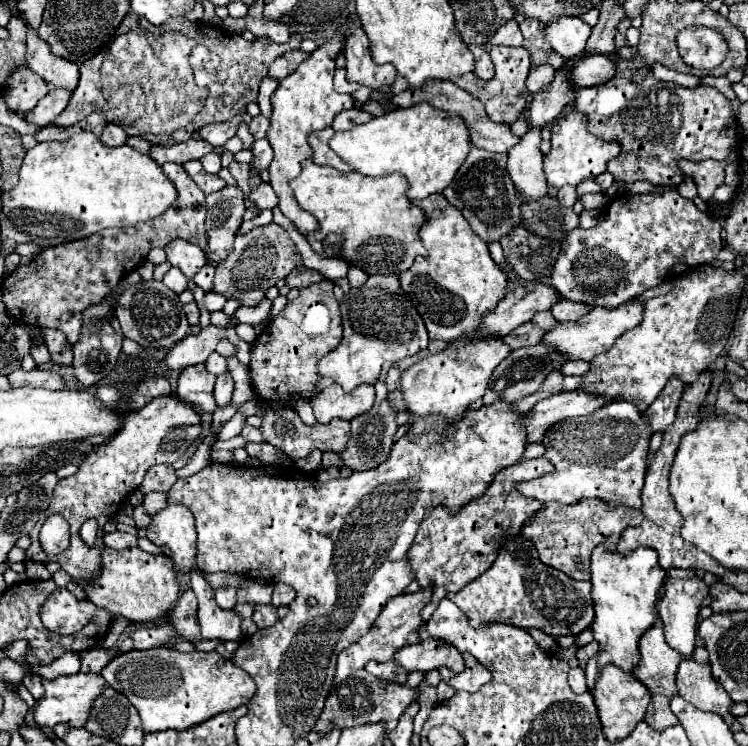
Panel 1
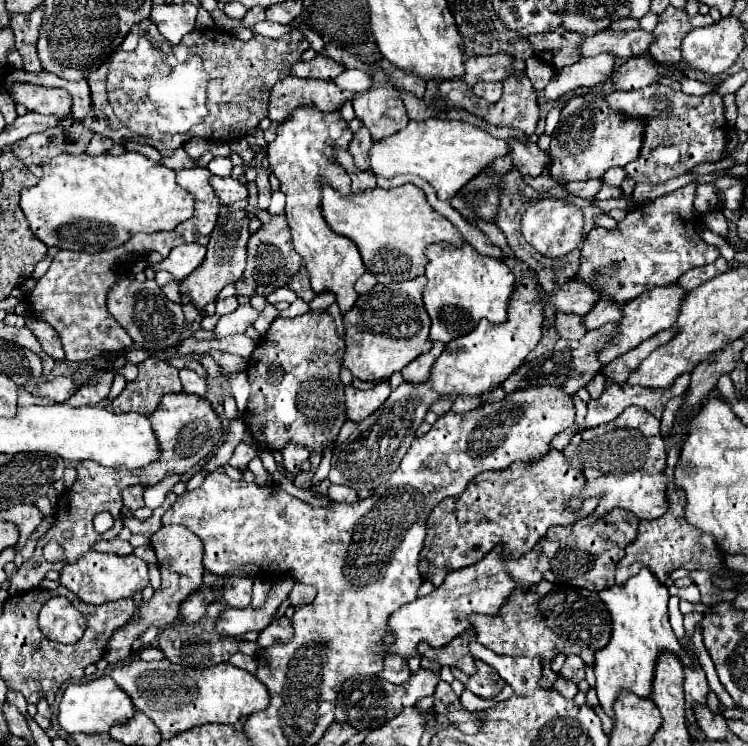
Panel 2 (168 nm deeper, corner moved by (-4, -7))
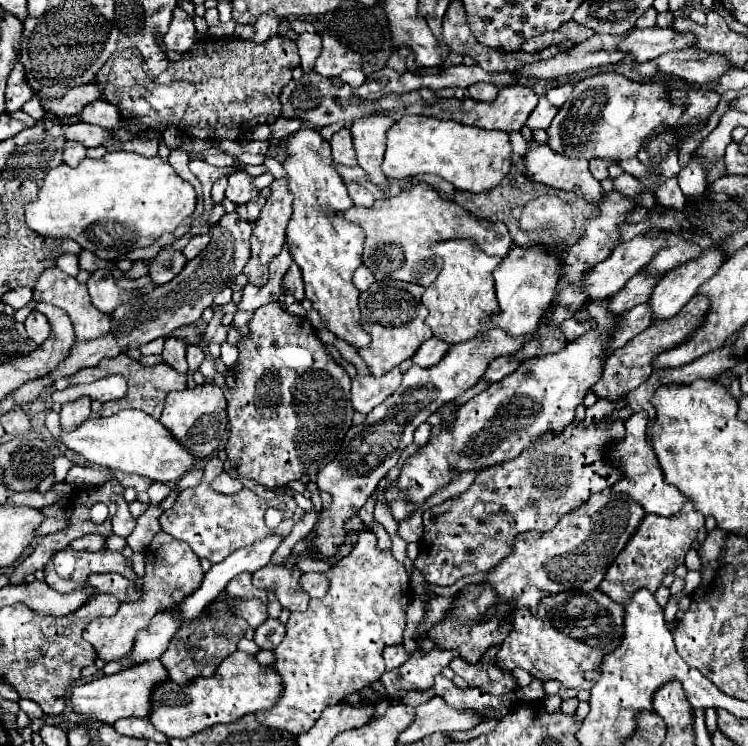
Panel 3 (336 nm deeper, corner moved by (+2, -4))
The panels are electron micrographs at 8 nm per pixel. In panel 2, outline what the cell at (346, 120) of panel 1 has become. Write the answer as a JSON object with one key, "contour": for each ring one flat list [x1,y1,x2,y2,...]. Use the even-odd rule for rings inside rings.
{"contour":[[360,127,360,129,354,133,354,137,352,137,348,149,350,149,350,153,352,153,354,161,356,161,356,167,358,167,358,169,364,169,364,171,368,169,368,161,366,161,368,145,372,145,370,131,368,131,366,127]]}

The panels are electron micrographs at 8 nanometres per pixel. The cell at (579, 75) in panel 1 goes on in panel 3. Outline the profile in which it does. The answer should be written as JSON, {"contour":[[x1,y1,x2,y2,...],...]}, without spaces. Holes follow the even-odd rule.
{"contour":[[686,48,678,52,666,52,656,60,646,64,638,64,636,70,644,78,652,78,656,74,674,74,690,84,708,84,718,80,722,74,732,70,732,64,726,60,724,54,706,52,696,48]]}

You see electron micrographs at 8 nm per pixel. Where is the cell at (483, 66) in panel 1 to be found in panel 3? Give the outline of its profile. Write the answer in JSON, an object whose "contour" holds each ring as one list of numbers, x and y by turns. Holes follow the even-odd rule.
{"contour":[[476,82,468,86,468,92,470,92,470,98,480,102,492,102,498,96,498,88,490,82]]}

